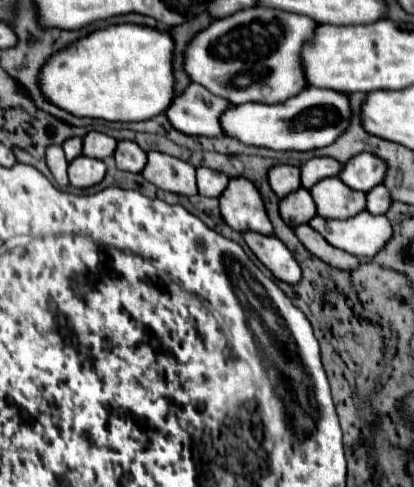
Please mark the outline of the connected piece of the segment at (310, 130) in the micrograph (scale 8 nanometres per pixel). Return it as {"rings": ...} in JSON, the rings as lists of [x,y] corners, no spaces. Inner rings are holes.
{"rings":[[[308,86],[294,98],[280,104],[248,102],[234,106],[222,114],[222,126],[226,136],[238,138],[244,144],[266,146],[272,150],[314,150],[328,146],[342,136],[350,126],[350,118],[350,100],[344,92]]]}

